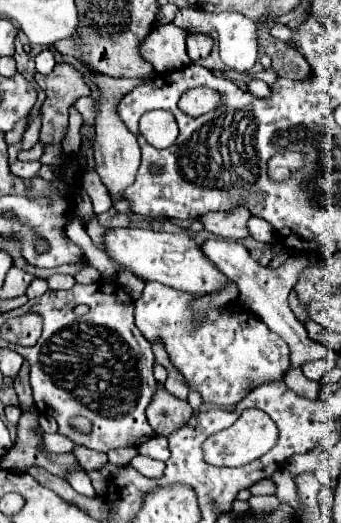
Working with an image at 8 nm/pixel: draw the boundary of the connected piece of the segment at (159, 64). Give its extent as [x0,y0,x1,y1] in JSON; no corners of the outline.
[141,25,189,73]

